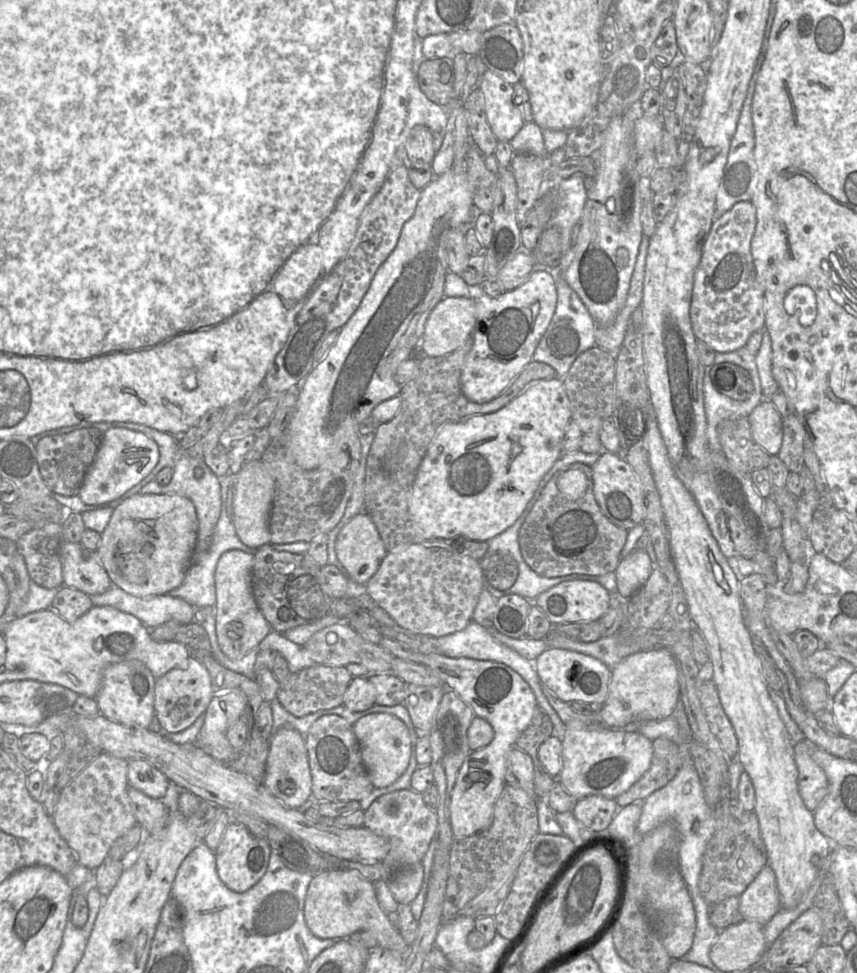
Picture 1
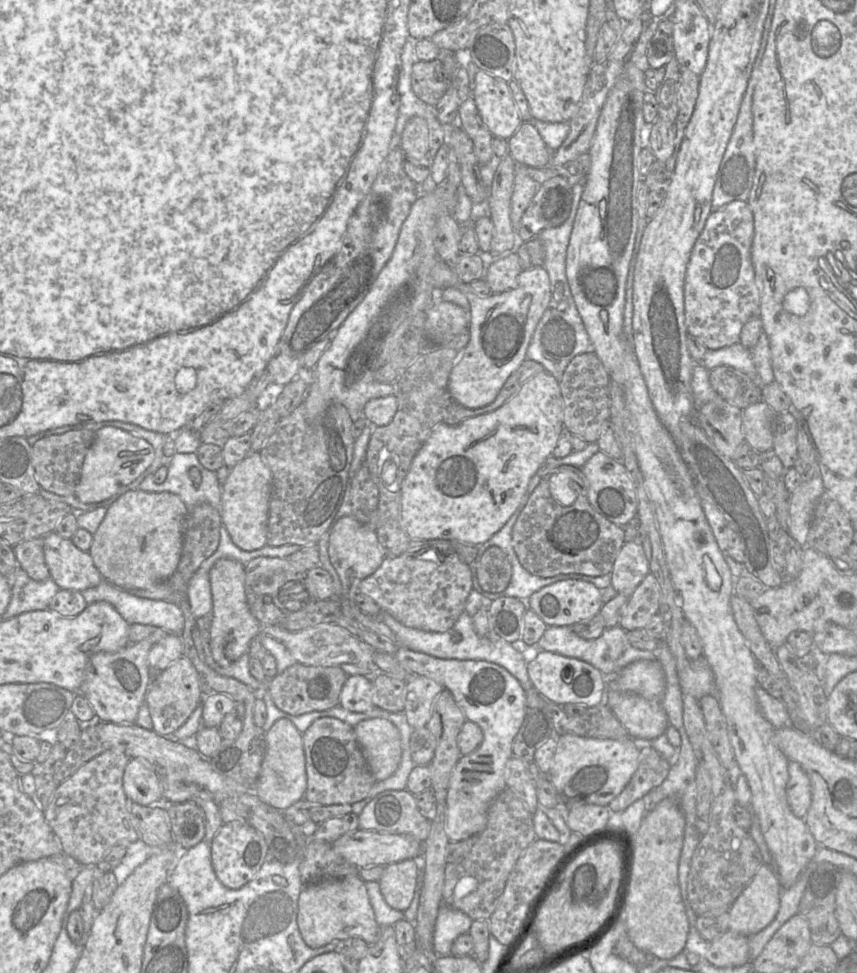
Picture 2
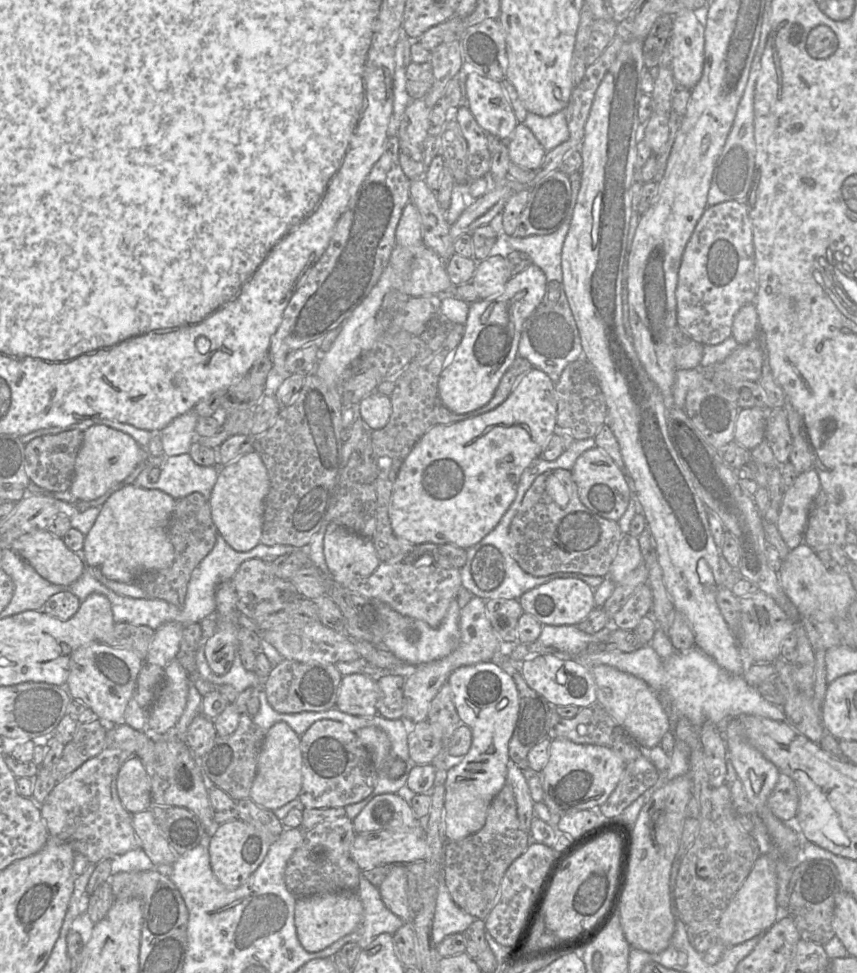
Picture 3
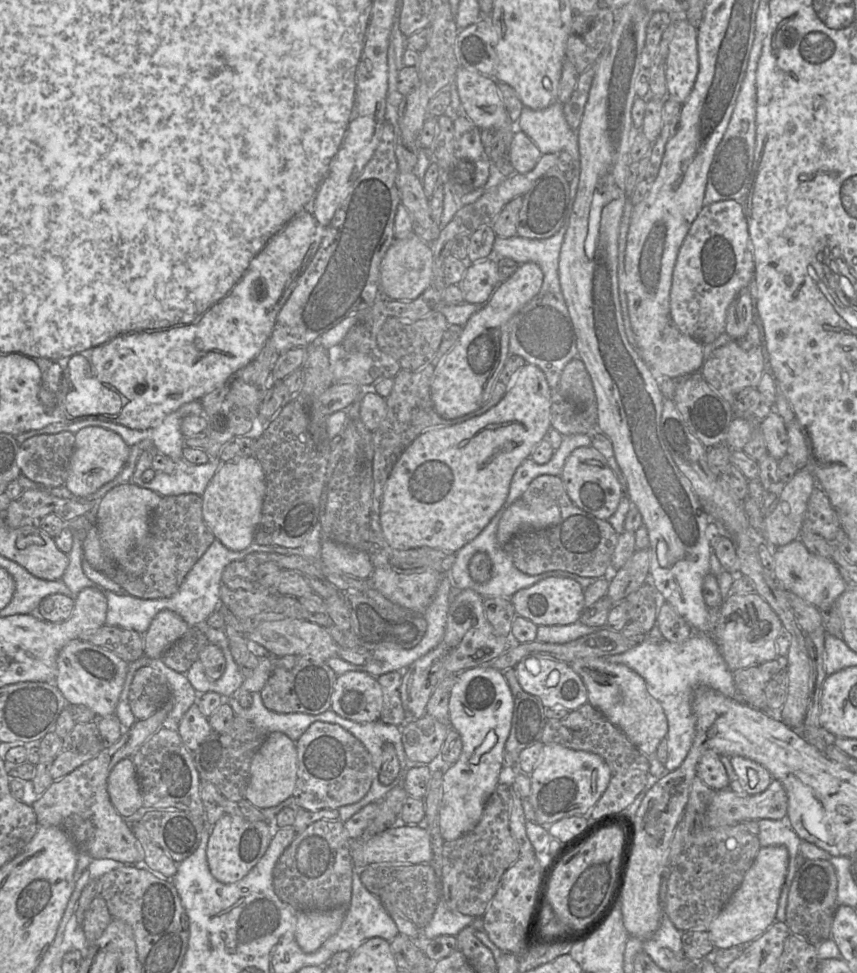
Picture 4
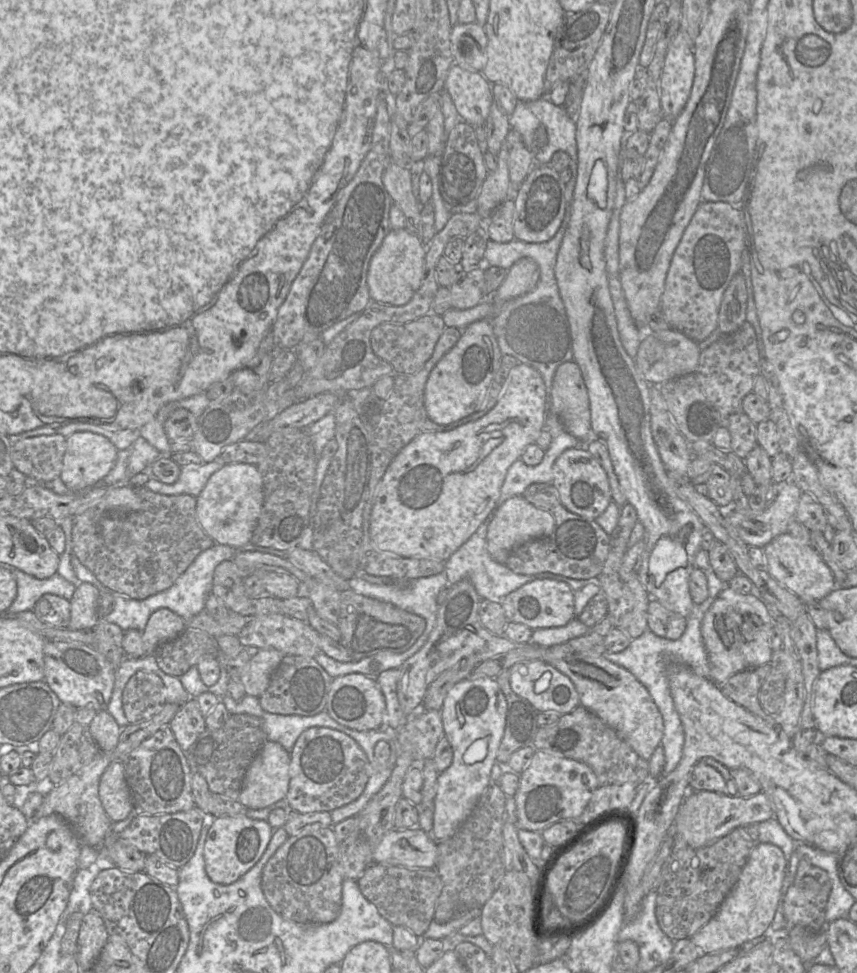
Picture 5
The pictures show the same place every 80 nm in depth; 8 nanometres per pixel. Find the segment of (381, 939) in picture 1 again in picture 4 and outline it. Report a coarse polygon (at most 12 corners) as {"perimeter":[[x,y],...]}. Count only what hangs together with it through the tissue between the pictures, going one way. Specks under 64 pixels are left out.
{"perimeter":[[346,910],[298,911],[296,941],[316,952]]}

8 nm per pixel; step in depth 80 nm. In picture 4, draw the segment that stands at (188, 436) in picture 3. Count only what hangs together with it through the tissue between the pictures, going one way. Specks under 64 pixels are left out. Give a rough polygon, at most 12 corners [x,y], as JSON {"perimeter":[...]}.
{"perimeter":[[200,400],[183,404],[150,430],[151,447],[172,460],[182,458],[181,422],[203,415]]}

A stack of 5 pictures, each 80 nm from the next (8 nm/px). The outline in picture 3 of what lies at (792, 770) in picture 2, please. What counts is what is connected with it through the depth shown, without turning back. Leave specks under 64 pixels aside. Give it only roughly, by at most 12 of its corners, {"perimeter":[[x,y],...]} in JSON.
{"perimeter":[[780,773],[767,805],[781,821],[795,818],[794,781]]}

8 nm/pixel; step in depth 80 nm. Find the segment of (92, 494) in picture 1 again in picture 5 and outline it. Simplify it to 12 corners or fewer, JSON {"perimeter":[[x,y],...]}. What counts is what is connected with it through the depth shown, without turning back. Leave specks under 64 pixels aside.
{"perimeter":[[105,436],[66,438],[61,480],[91,488],[113,468],[118,450]]}

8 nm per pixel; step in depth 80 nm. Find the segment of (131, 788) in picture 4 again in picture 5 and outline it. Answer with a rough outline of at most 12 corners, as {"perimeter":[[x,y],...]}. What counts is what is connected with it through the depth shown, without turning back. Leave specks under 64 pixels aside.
{"perimeter":[[122,762],[100,778],[98,794],[113,823],[134,810]]}

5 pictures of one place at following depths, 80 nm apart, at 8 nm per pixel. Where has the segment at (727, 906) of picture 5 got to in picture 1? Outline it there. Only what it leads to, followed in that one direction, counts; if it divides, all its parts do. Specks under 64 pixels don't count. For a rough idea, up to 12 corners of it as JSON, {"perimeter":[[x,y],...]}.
{"perimeter":[[766,865],[739,897],[743,920],[765,925],[781,908]]}

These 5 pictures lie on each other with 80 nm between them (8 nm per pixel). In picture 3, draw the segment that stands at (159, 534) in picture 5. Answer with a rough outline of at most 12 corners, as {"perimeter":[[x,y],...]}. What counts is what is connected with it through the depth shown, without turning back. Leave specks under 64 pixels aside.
{"perimeter":[[177,499],[167,534],[172,565],[133,583],[182,608],[193,570],[218,532],[209,501]]}

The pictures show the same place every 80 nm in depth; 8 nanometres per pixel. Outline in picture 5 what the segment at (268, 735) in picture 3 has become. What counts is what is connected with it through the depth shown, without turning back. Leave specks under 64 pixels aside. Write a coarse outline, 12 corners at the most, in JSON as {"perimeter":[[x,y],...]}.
{"perimeter":[[267,741],[246,771],[239,802],[285,799],[290,753]]}

